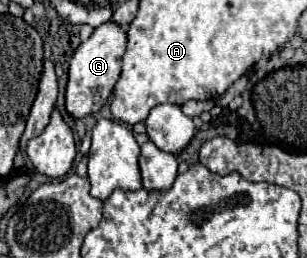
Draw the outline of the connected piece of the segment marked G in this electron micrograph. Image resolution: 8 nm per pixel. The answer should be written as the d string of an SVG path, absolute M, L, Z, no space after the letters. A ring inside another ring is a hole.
M113 21L99 25L93 31L93 35L77 47L77 51L69 61L69 83L65 93L65 107L75 119L87 117L89 113L99 111L107 103L121 75L121 57L125 55L125 49L127 49L127 31Z

